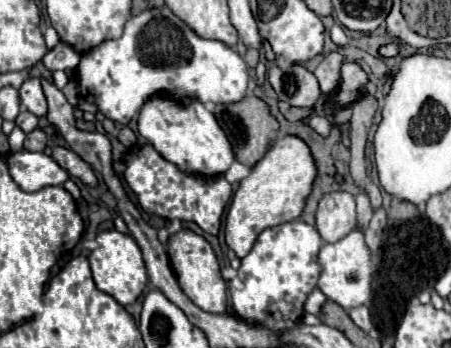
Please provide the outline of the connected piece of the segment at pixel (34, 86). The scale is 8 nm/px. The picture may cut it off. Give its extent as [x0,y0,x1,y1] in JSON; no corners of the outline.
[19,77,47,117]

